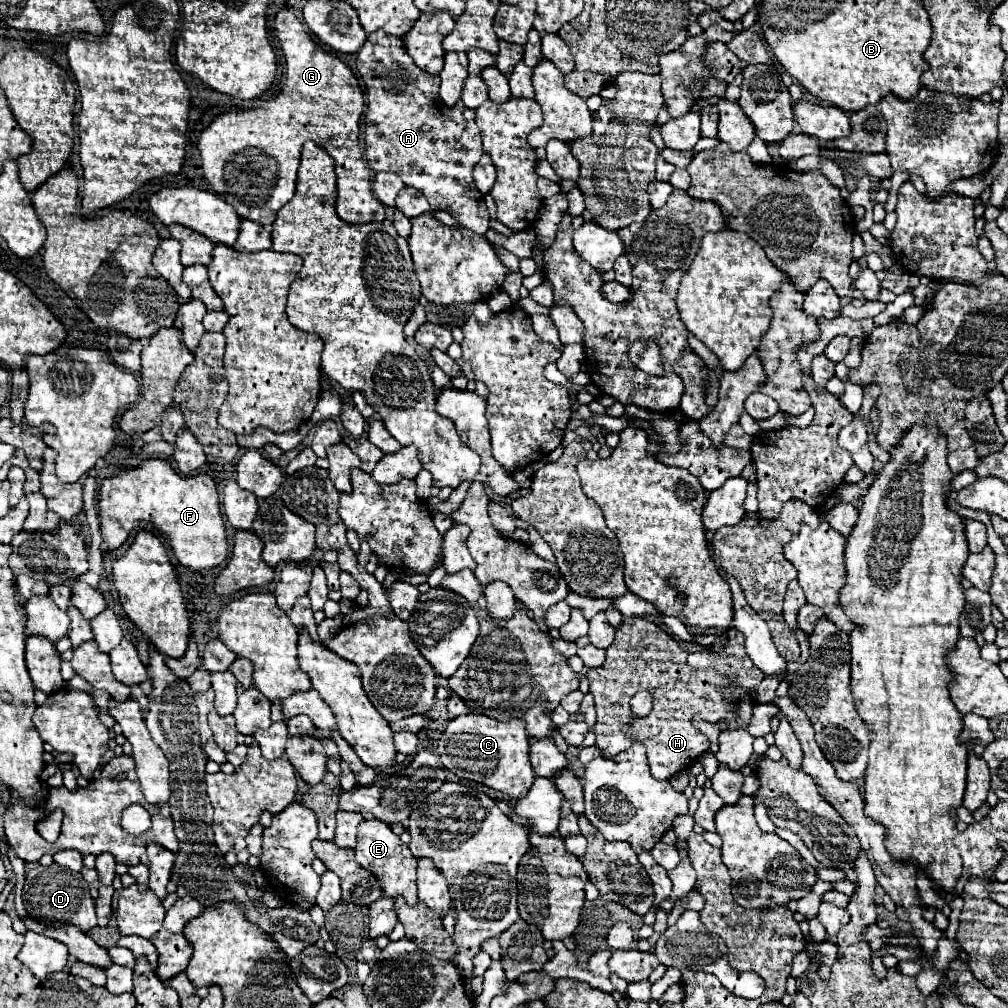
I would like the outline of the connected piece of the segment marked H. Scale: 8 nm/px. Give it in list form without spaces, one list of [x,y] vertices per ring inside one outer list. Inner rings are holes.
[[[624,620],[622,626],[616,628],[614,644],[626,644],[626,678],[616,676],[620,674],[620,670],[624,670],[624,658],[620,664],[616,662],[616,658],[610,662],[610,648],[606,650],[606,664],[588,670],[590,694],[594,696],[596,704],[596,746],[600,748],[600,754],[604,758],[612,758],[638,742],[648,750],[646,754],[652,776],[656,780],[670,780],[670,776],[690,768],[696,758],[710,748],[710,740],[692,726],[692,718],[696,714],[700,714],[706,722],[726,720],[730,728],[748,726],[754,704],[752,692],[732,686],[728,678],[724,678],[716,670],[690,668],[686,664],[688,652],[682,650],[680,644],[652,620]],[[640,690],[650,692],[654,702],[650,714],[644,718],[632,716],[630,706],[632,696]]]

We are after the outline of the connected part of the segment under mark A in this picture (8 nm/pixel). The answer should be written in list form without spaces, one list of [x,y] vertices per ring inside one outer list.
[[[380,30],[368,34],[364,46],[358,50],[356,66],[358,66],[358,72],[360,72],[360,76],[362,76],[362,80],[364,80],[364,86],[366,86],[366,110],[368,110],[368,112],[366,112],[366,116],[364,116],[364,156],[366,156],[368,166],[370,166],[372,170],[378,170],[378,172],[380,172],[380,170],[382,170],[382,172],[398,172],[398,176],[404,180],[404,184],[418,188],[418,190],[426,196],[426,200],[430,202],[430,206],[432,206],[434,210],[448,210],[448,212],[452,214],[452,218],[454,218],[458,224],[462,224],[464,228],[468,228],[468,230],[472,230],[472,232],[478,232],[478,234],[486,234],[488,228],[490,228],[490,212],[488,212],[488,208],[486,208],[486,204],[484,204],[484,195],[478,192],[478,188],[476,188],[476,184],[474,184],[474,180],[472,180],[472,168],[474,168],[474,164],[480,160],[480,156],[484,154],[484,150],[482,150],[482,140],[480,140],[480,130],[478,130],[476,120],[474,120],[474,118],[476,118],[476,112],[470,110],[470,108],[464,108],[464,106],[448,108],[446,104],[442,104],[442,100],[440,100],[440,96],[438,96],[438,76],[432,76],[432,74],[420,70],[420,68],[414,64],[414,60],[412,60],[412,58],[406,54],[406,50],[404,50],[402,38],[388,36],[386,32],[380,32]]]

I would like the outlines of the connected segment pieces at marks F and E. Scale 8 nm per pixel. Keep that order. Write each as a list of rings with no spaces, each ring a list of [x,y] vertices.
[[[148,458],[142,466],[122,468],[118,474],[104,478],[98,508],[102,540],[110,550],[120,548],[132,530],[152,522],[168,540],[178,562],[188,568],[214,568],[228,556],[228,540],[220,514],[218,492],[208,474],[184,476],[178,474],[168,460]]]
[[[364,820],[358,828],[358,844],[354,846],[355,860],[360,866],[370,870],[382,884],[386,896],[404,896],[408,904],[418,902],[416,894],[416,858],[412,856],[410,848],[402,844],[402,840],[392,832],[392,828],[382,820]]]

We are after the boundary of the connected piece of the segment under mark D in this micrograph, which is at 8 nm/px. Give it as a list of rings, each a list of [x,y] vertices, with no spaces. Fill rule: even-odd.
[[[60,864],[52,866],[36,866],[26,874],[24,882],[24,908],[32,920],[38,924],[60,928],[60,926],[76,926],[82,932],[88,932],[96,926],[96,910],[94,900],[88,890],[88,882],[80,872],[72,872],[68,868],[60,868]]]

